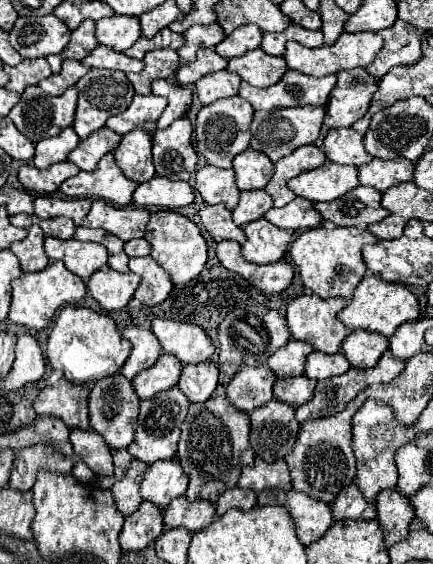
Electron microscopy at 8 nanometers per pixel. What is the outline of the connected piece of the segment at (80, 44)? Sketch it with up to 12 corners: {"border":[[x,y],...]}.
{"border":[[84,20],[60,54],[48,56],[52,74],[62,60],[84,60],[96,46],[96,24]]}

